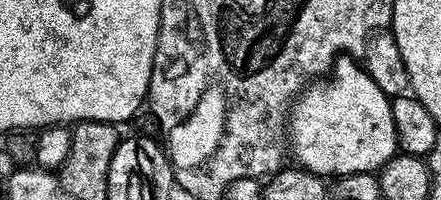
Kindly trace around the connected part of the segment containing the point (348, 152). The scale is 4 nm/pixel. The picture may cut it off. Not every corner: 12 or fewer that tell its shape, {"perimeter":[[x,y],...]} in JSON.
{"perimeter":[[337,60],[290,108],[290,156],[324,179],[397,153],[391,98]]}

